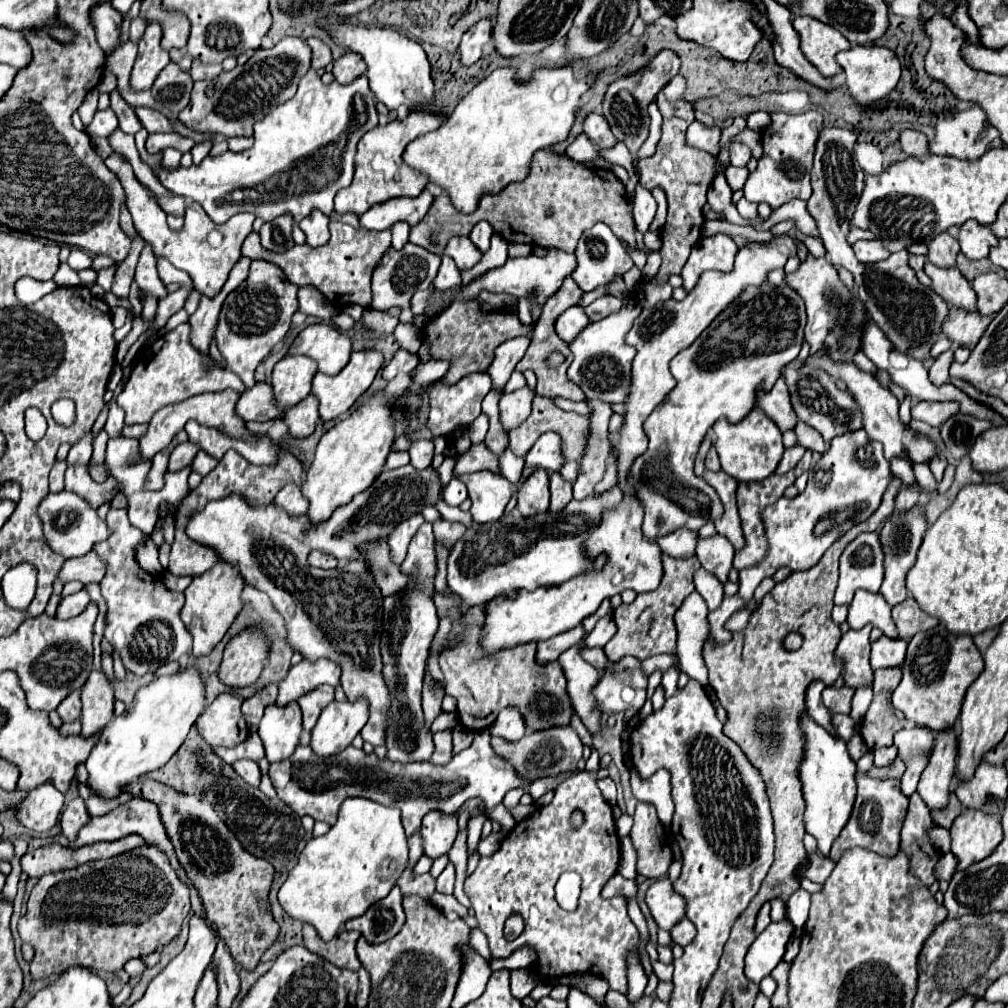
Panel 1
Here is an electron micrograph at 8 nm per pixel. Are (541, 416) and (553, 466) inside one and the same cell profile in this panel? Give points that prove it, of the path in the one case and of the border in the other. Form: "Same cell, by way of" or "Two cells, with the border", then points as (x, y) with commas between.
Two cells, with the border (523, 457), (542, 434), (556, 433), (561, 438), (561, 449), (565, 461)

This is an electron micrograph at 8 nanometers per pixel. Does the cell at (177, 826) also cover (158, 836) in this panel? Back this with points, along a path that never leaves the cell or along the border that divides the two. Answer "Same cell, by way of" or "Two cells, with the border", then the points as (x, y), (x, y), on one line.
Two cells, with the border (158, 806), (162, 822), (164, 822), (166, 832), (169, 832), (170, 840), (174, 843), (178, 857)

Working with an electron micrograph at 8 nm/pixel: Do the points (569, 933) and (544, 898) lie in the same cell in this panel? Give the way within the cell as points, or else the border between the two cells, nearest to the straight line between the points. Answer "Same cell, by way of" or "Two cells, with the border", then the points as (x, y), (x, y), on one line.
Same cell, by way of (556, 920)

